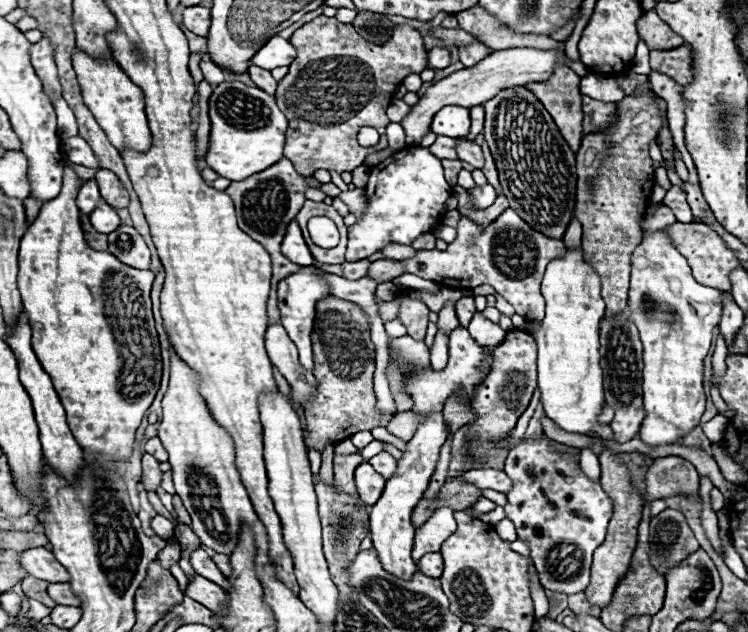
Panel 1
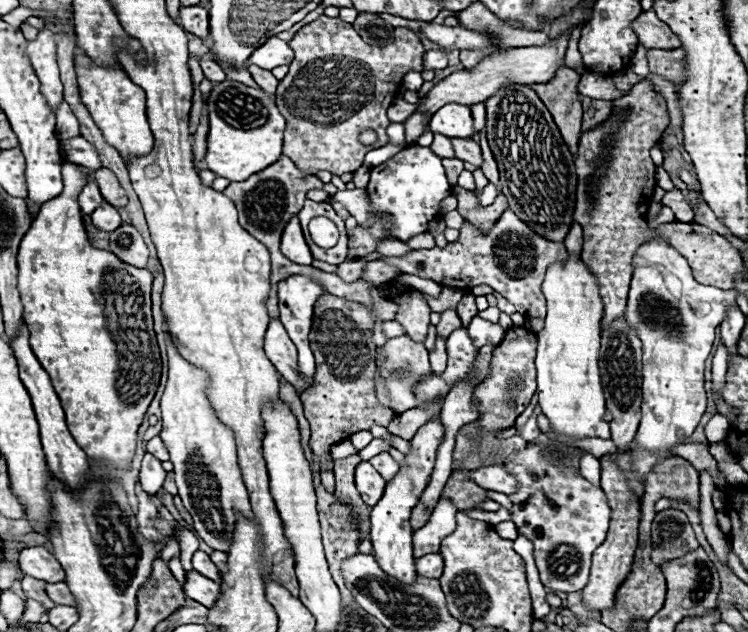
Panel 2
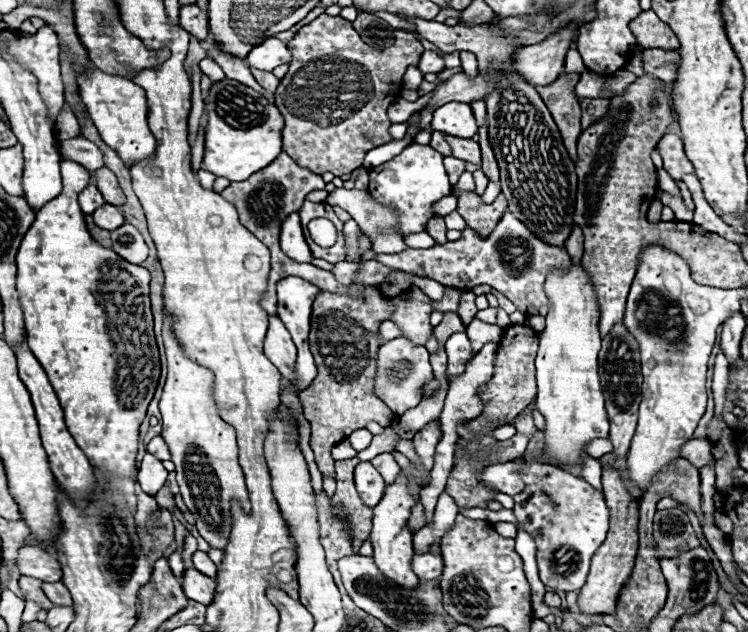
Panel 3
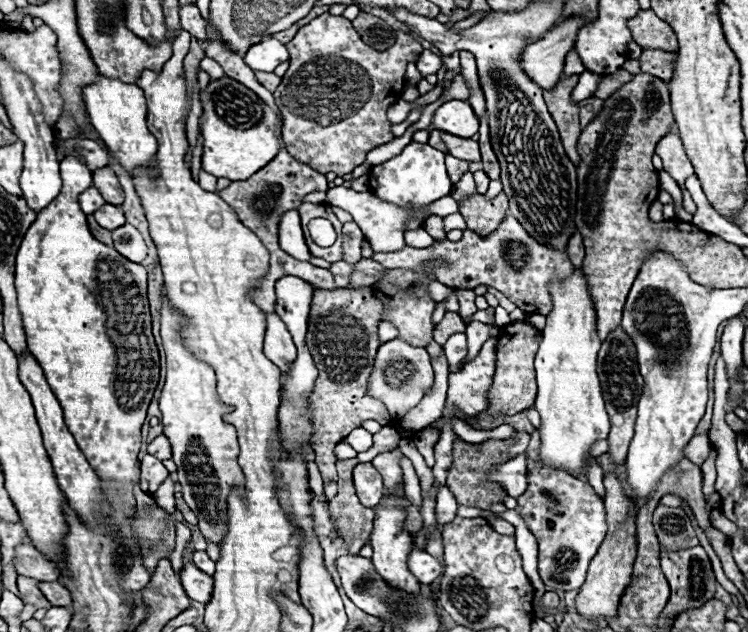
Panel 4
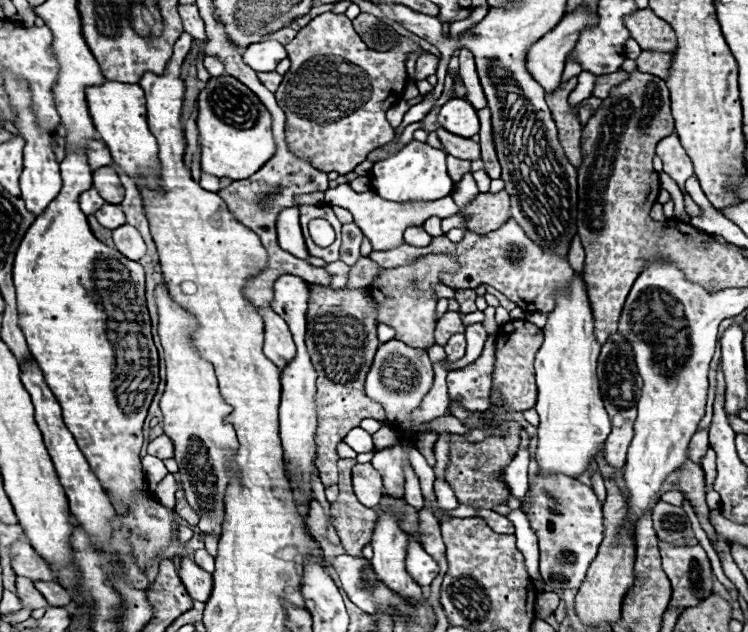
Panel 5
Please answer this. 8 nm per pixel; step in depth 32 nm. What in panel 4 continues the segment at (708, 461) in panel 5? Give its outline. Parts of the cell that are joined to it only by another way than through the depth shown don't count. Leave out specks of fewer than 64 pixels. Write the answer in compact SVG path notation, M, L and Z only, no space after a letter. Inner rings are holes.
M712 450L712 452L708 454L708 458L704 460L704 464L700 466L700 468L702 468L702 474L704 474L704 494L706 494L706 498L708 498L708 494L714 492L714 480L716 480L714 460L716 460L716 452Z

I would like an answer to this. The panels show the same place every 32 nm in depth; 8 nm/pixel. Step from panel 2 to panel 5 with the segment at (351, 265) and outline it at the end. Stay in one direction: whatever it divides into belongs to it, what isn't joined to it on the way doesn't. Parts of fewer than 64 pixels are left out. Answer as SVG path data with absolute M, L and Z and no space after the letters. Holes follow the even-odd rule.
M336 260L336 262L330 262L330 264L324 266L324 268L326 268L326 272L330 274L330 288L332 288L332 290L340 290L340 288L346 286L348 270L350 270L348 264Z

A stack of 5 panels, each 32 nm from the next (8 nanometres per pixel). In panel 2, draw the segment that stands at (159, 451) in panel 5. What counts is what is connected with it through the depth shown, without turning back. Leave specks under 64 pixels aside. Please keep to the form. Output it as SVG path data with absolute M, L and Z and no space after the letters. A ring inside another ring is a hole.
M156 436L156 438L152 438L148 444L146 444L146 450L150 452L150 454L154 454L158 460L168 460L170 456L168 456L168 450L166 450L166 446L164 446L164 442Z

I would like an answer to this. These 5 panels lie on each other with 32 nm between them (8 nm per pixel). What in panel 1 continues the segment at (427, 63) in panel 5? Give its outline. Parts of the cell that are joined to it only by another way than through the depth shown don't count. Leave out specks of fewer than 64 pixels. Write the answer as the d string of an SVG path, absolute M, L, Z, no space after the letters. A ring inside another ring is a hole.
M432 48L428 52L428 66L426 68L446 68L450 66L450 52L446 48Z

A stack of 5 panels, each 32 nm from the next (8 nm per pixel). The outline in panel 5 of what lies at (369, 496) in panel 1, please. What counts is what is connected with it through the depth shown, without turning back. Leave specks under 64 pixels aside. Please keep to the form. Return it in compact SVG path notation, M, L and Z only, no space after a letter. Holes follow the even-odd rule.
M356 464L352 468L352 480L354 492L364 506L374 508L382 500L384 496L382 476L372 468L372 464Z

